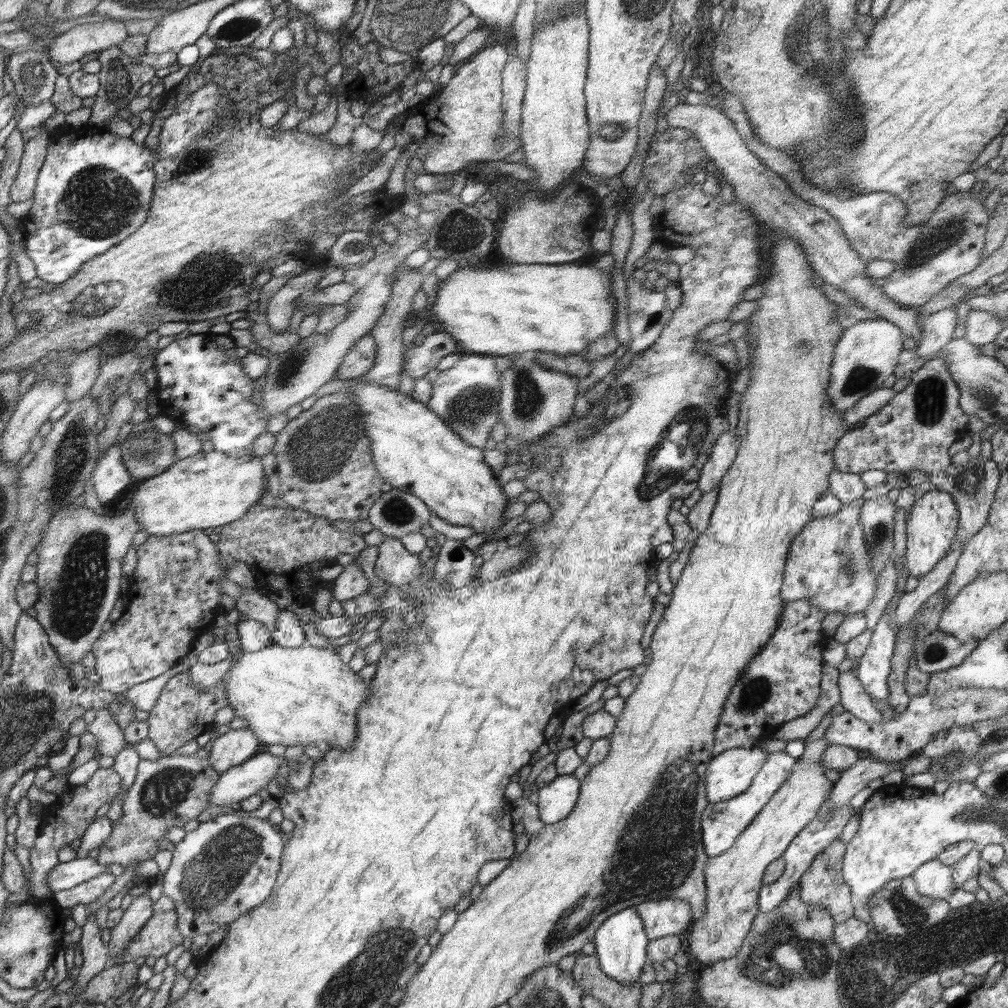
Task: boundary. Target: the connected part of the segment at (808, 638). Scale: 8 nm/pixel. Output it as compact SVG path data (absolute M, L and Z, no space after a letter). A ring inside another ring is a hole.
M808 599L786 602L780 618L777 630L763 648L758 658L754 657L754 666L749 666L745 674L738 680L738 686L734 686L734 694L726 698L725 706L722 706L722 715L718 722L716 734L716 747L714 756L718 756L726 750L734 748L753 748L750 742L760 740L764 730L770 730L770 726L780 726L784 722L796 720L798 716L806 716L811 713L820 698L822 678L822 620L827 614Z

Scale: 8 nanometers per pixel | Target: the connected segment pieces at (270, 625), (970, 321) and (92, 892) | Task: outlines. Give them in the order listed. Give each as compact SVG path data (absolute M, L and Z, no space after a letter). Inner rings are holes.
M241 586L243 595L236 598L236 607L239 614L250 620L256 620L266 626L272 633L277 627L279 608L274 601L251 586Z
M970 311L965 326L965 340L978 348L994 343L998 333L1006 323L993 314L982 311Z
M110 871L105 872L66 891L54 891L54 896L51 898L58 902L58 906L62 906L63 909L72 908L76 904L88 905L110 888L115 877Z

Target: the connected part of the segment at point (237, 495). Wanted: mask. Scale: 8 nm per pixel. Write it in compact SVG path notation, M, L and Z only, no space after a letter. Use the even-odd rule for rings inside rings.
M218 451L178 459L165 473L138 481L131 504L141 530L149 536L170 536L226 526L244 516L260 500L266 488L266 474L260 457L249 454L234 458Z

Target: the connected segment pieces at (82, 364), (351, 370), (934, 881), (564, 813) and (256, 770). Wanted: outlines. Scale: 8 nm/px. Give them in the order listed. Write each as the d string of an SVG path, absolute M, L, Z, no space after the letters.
M92 346L80 352L69 363L69 382L67 382L66 401L75 401L89 394L94 386L101 367L100 348Z
M371 334L360 338L350 352L346 354L345 361L342 362L337 370L337 379L357 379L366 374L373 366L376 360L376 342Z
M935 858L933 861L925 862L920 869L912 874L912 877L917 883L917 889L923 895L933 899L948 900L956 890L953 886L952 873L951 866L946 866Z
M558 775L538 789L539 818L545 825L556 824L569 816L580 797L581 780L574 775Z
M269 752L257 754L249 761L220 774L208 802L211 806L231 806L234 802L244 801L258 790L267 788L268 782L276 780L278 771L283 772L282 758Z

